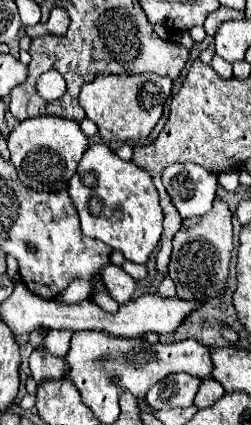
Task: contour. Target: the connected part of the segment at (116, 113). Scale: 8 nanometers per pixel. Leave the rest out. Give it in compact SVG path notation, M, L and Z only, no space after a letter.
M108 74L96 76L92 82L82 86L80 106L86 112L86 118L92 120L100 136L106 142L126 142L126 140L142 140L148 138L152 128L162 116L164 102L168 100L172 90L172 80L168 76L158 74Z

